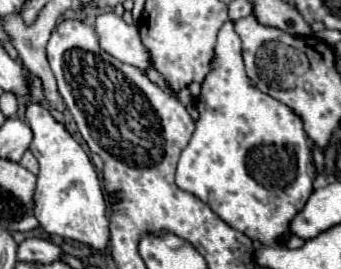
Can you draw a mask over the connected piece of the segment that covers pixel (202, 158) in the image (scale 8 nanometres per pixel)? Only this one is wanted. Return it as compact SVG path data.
M227 20L217 36L215 58L209 74L203 80L201 94L195 100L199 110L197 128L183 148L175 182L181 190L201 198L221 220L231 228L247 234L251 240L273 242L289 226L289 220L303 208L313 192L313 180L317 176L313 166L313 152L303 128L303 120L289 106L253 88L241 56L241 40L233 30L233 22Z

